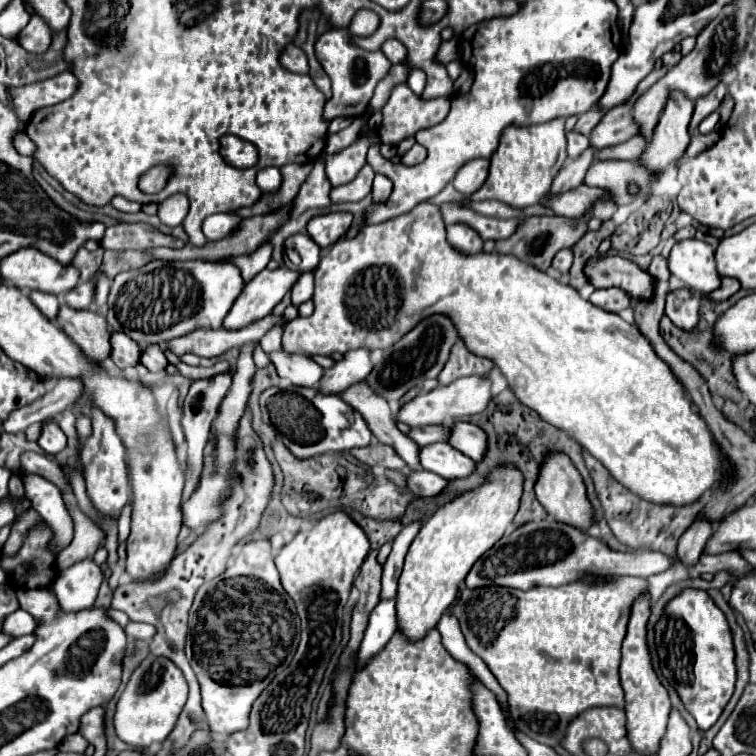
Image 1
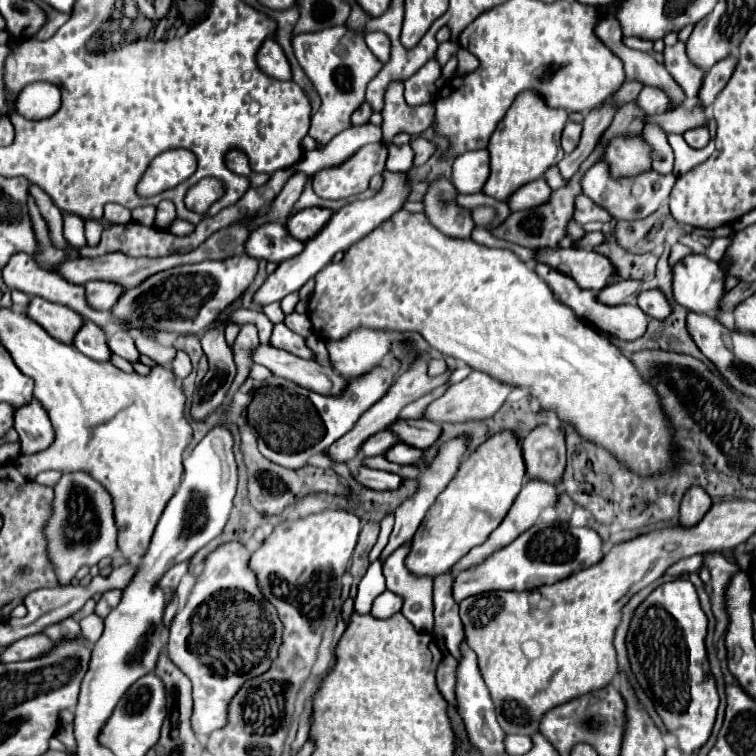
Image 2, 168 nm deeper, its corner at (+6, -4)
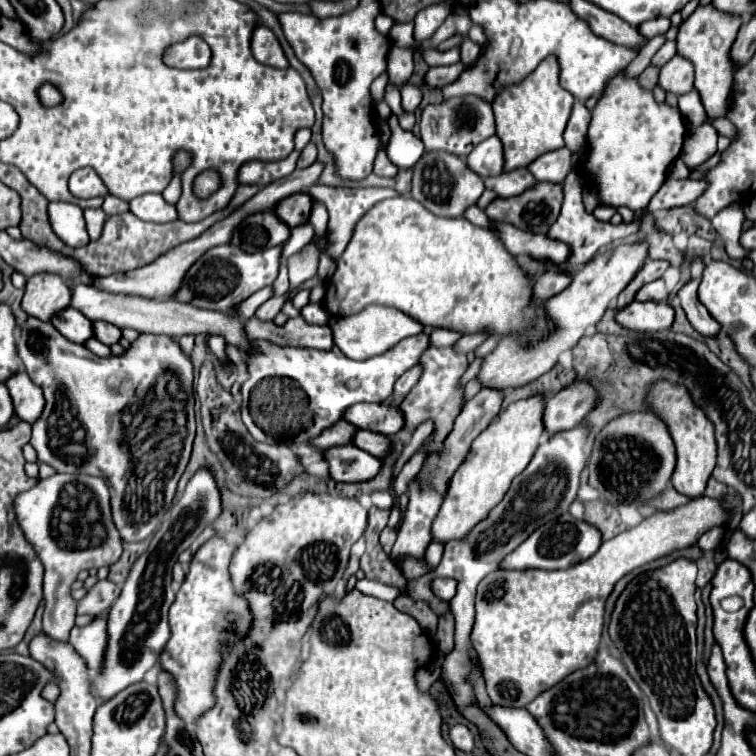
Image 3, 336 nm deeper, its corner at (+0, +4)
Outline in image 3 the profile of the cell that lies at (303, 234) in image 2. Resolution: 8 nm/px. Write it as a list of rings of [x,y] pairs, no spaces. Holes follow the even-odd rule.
[[[302,192],[302,194],[292,194],[290,198],[282,198],[282,202],[274,206],[274,214],[278,214],[282,222],[294,228],[308,222],[310,208],[312,208],[312,198],[306,192]]]

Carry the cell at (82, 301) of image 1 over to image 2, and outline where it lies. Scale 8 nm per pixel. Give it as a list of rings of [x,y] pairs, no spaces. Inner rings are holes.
[[[86,282],[84,288],[86,288],[88,306],[96,310],[110,310],[124,292],[124,288],[114,282]]]

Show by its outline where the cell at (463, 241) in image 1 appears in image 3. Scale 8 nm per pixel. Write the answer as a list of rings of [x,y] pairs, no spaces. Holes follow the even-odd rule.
[[[424,152],[422,158],[412,166],[412,198],[436,216],[458,218],[464,210],[480,198],[484,192],[484,180],[474,174],[464,160],[450,156],[448,152]]]

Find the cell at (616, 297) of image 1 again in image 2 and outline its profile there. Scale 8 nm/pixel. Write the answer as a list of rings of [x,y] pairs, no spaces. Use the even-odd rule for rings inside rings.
[[[622,280],[618,284],[626,284],[626,286],[606,286],[598,295],[598,300],[608,306],[634,304],[640,294],[640,282],[638,280]]]

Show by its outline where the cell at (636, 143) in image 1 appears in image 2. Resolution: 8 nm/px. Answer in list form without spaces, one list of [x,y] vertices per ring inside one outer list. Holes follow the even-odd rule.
[[[648,124],[644,126],[642,136],[650,144],[650,150],[652,150],[652,168],[658,170],[660,174],[670,174],[674,166],[674,156],[666,140],[666,134],[656,124]]]

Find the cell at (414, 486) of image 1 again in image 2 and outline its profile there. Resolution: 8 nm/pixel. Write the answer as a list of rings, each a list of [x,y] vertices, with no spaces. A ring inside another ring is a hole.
[[[360,468],[356,474],[356,480],[372,490],[396,490],[402,486],[402,478],[390,472],[372,470],[372,468]]]

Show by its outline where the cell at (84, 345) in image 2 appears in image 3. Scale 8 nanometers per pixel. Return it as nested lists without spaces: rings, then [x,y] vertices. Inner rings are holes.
[[[70,306],[66,310],[60,310],[50,322],[60,334],[64,334],[68,340],[72,340],[76,344],[84,344],[94,334],[92,322]]]

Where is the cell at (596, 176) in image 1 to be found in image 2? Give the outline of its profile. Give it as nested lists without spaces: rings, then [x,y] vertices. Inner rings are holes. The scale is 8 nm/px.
[[[598,162],[584,174],[582,188],[588,198],[592,198],[598,206],[606,208],[616,220],[642,220],[658,206],[668,202],[668,194],[674,182],[676,182],[674,174],[658,174],[656,170],[638,174],[636,178],[612,178],[610,166],[606,166],[606,162]]]

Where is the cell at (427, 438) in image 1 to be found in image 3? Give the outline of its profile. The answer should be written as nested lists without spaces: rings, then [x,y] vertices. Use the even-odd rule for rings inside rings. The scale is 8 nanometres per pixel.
[[[338,422],[338,426],[332,426],[330,430],[326,430],[326,434],[318,434],[318,438],[314,438],[314,442],[308,442],[316,448],[330,448],[330,446],[340,446],[340,444],[350,444],[352,436],[354,436],[356,428],[348,422]]]

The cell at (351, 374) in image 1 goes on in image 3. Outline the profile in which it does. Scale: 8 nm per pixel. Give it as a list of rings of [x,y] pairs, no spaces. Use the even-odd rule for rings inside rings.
[[[366,306],[366,310],[360,310],[354,316],[332,318],[330,326],[334,332],[336,346],[352,360],[366,360],[366,358],[384,354],[400,340],[420,334],[424,328],[420,322],[414,322],[414,318],[410,318],[408,314],[402,314],[400,310],[394,310],[390,306]]]

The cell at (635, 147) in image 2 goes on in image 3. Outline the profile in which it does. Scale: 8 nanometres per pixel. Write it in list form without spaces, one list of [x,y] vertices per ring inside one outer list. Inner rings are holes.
[[[622,70],[606,82],[606,90],[592,110],[586,136],[588,154],[580,160],[578,170],[588,186],[598,192],[604,206],[626,206],[632,212],[642,212],[664,184],[668,166],[682,150],[684,134],[686,126],[680,110],[656,102],[650,90],[642,90],[638,78],[626,76]]]

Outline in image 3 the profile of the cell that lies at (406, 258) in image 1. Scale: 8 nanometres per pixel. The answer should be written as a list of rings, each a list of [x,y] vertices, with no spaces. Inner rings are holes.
[[[396,196],[390,200],[382,200],[378,202],[378,206],[372,206],[354,226],[352,238],[344,250],[344,254],[338,260],[338,268],[328,284],[326,296],[324,296],[324,306],[328,308],[328,312],[332,316],[350,316],[360,312],[362,308],[366,308],[368,304],[382,304],[382,306],[394,306],[398,310],[402,310],[404,314],[412,316],[414,320],[418,320],[424,326],[446,326],[464,334],[472,334],[478,330],[490,330],[490,334],[504,334],[504,336],[512,336],[518,334],[520,330],[526,328],[526,324],[532,320],[532,314],[536,310],[536,306],[530,306],[532,302],[532,286],[530,286],[530,278],[524,276],[522,268],[518,266],[516,258],[512,254],[508,254],[504,250],[504,244],[486,228],[474,226],[472,222],[468,222],[466,218],[440,218],[436,214],[432,214],[430,210],[426,210],[420,202],[414,202],[414,198],[410,196]]]

